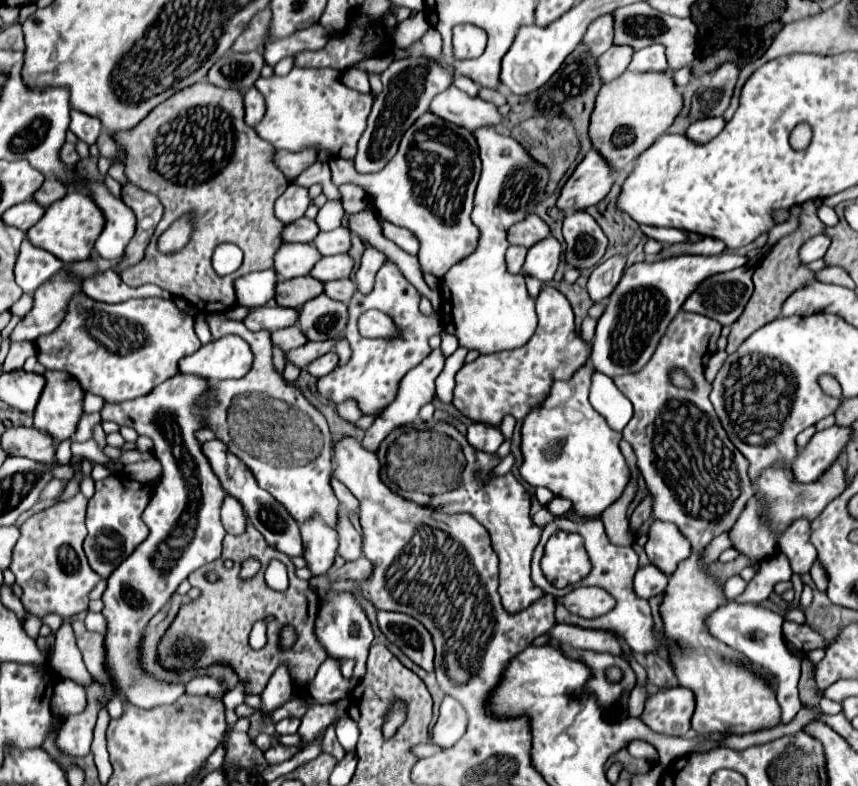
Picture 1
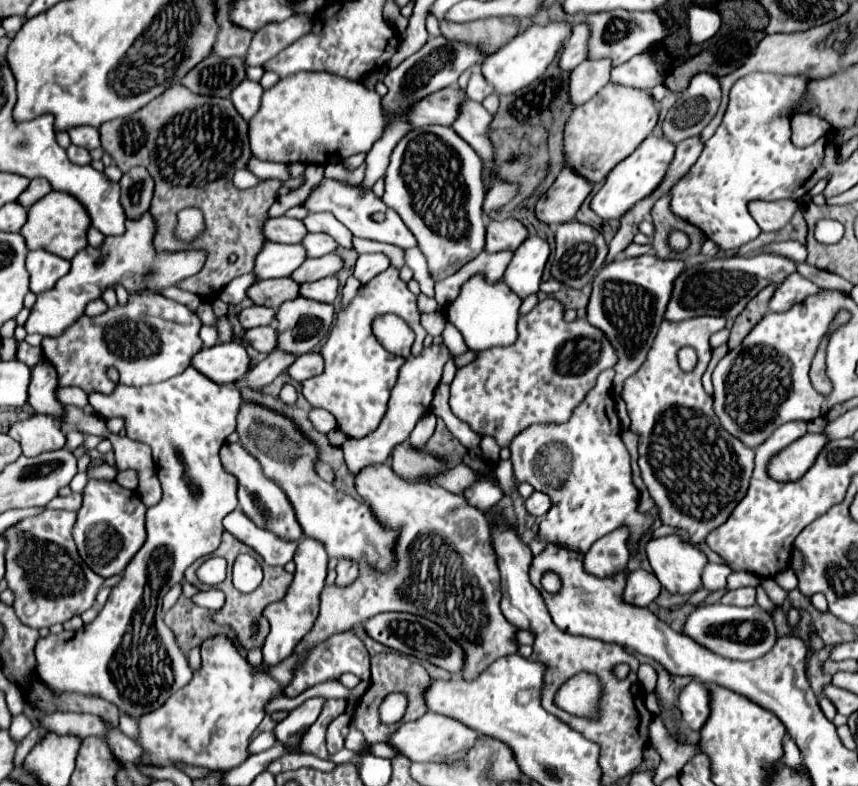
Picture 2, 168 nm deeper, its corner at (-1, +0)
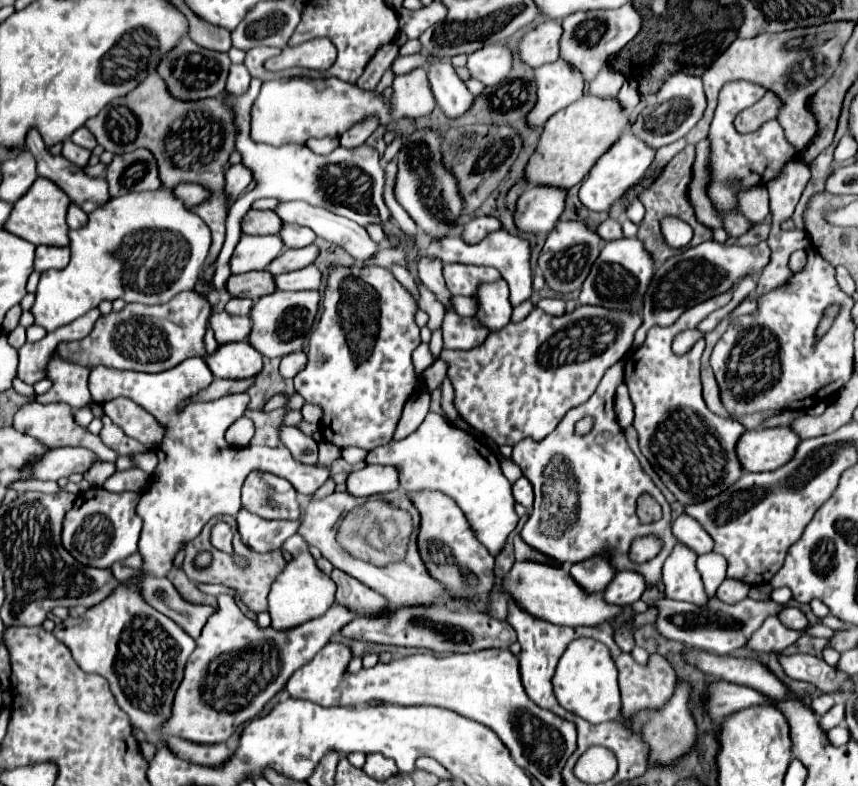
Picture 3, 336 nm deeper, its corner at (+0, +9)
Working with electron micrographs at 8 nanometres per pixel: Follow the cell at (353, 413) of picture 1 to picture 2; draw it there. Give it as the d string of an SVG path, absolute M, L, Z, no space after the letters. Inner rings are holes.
M313 408L309 412L309 420L311 420L313 428L317 432L323 432L323 434L327 434L327 432L331 432L331 430L337 428L337 422L335 422L333 414L327 412L327 410L321 410L321 408Z

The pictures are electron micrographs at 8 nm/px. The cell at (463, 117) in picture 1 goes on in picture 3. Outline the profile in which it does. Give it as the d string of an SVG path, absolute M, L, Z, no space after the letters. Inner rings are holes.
M426 67L414 69L406 75L398 75L392 83L392 97L384 99L374 91L364 91L354 83L346 83L342 79L308 79L308 77L292 77L292 79L274 79L266 81L260 89L260 95L252 103L250 111L250 137L256 143L266 145L288 145L298 143L304 145L312 137L342 137L354 125L362 123L368 117L376 117L380 125L390 125L398 119L416 119L430 115L436 109L436 101L428 83Z

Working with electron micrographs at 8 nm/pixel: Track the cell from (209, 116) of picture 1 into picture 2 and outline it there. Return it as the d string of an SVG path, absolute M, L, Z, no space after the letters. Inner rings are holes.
M173 84L171 88L167 88L167 92L163 92L163 96L157 96L155 100L151 100L151 104L147 104L139 112L135 112L127 118L115 118L115 120L99 126L99 134L103 140L103 150L115 160L115 164L121 172L127 172L133 166L145 166L153 176L155 198L151 202L151 212L157 220L155 246L159 250L181 250L183 246L207 250L209 258L207 258L203 270L197 276L183 280L179 284L179 288L189 290L189 292L199 294L205 300L209 300L233 278L253 272L255 256L265 242L261 228L267 220L269 206L275 202L275 196L277 196L275 190L279 190L281 184L279 184L279 180L263 180L261 184L257 184L255 188L249 188L249 190L237 190L233 186L233 174L237 168L247 166L247 162L251 158L251 148L249 148L249 138L247 138L247 122L233 108L231 100L197 96L181 84ZM189 206L195 206L203 212L205 230L195 240L181 242L175 236L177 212L181 208L189 208ZM231 254L237 254L239 260L229 262Z

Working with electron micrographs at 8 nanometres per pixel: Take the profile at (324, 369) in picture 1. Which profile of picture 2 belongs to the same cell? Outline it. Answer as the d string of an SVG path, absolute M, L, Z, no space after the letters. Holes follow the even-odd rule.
M309 352L309 354L297 356L297 360L289 366L287 372L289 372L291 380L303 382L303 380L313 378L313 376L323 372L323 358L319 352Z

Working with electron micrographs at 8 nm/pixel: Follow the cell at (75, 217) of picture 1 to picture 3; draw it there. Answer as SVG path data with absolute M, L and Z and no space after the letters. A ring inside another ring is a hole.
M38 177L34 181L34 185L30 187L30 191L26 195L22 195L22 199L18 199L14 205L14 211L10 213L10 219L6 221L6 231L34 243L34 245L58 245L58 247L68 247L70 245L70 237L68 237L68 223L66 223L66 215L68 215L68 207L70 207L70 197L50 179Z

